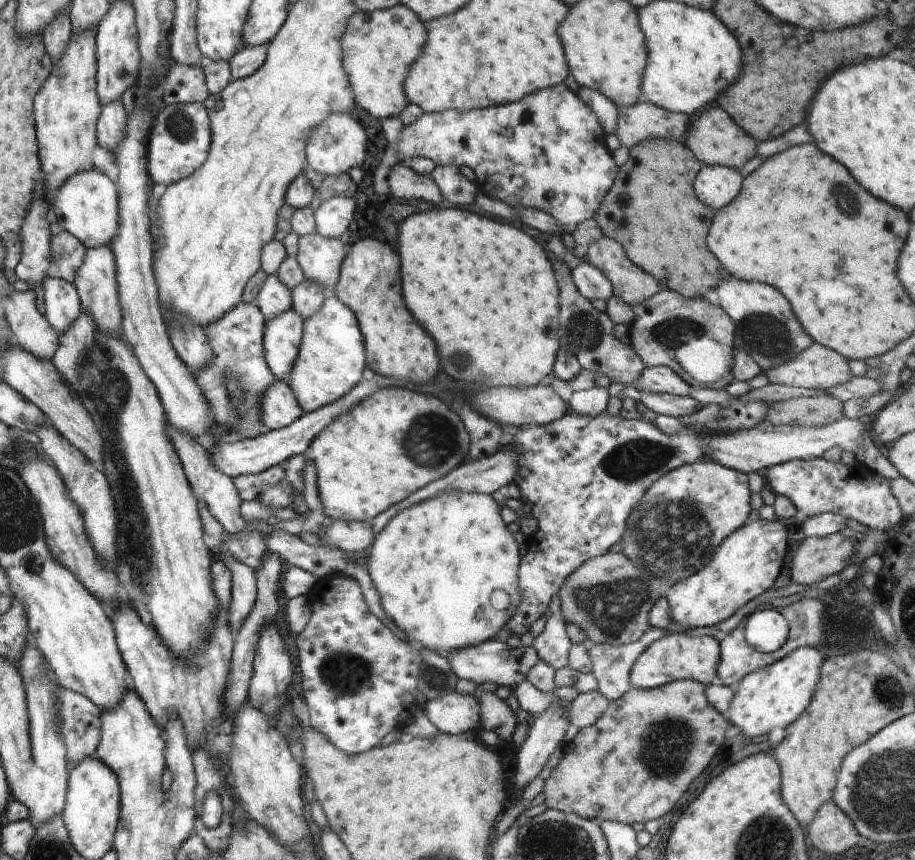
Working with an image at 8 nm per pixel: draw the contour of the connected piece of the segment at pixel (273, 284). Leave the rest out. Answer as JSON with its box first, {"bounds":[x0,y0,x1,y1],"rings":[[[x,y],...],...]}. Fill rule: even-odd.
{"bounds":[254,274,293,321],"rings":[[[269,274],[254,304],[260,309],[266,321],[272,320],[293,308],[291,290],[280,282],[279,276]]]}

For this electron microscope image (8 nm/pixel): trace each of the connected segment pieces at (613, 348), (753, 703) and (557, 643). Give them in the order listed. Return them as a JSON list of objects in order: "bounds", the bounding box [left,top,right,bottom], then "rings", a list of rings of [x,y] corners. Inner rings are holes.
[{"bounds":[549,256,645,386],"rings":[[[554,256],[549,258],[554,271],[556,282],[559,286],[560,314],[558,314],[558,340],[559,346],[576,357],[581,368],[594,372],[598,377],[608,376],[611,381],[620,382],[624,386],[634,386],[642,374],[645,366],[631,345],[620,342],[612,333],[615,324],[612,323],[606,312],[594,308],[591,302],[580,296],[576,285],[572,282],[571,270]]]},{"bounds":[728,648,823,738],"rings":[[[796,648],[778,662],[748,673],[734,687],[734,698],[728,710],[729,722],[738,726],[748,738],[764,736],[774,728],[786,728],[808,708],[820,678],[823,660],[814,648]]]},{"bounds":[533,595,572,669],"rings":[[[555,595],[548,608],[545,628],[533,641],[539,659],[555,669],[568,666],[572,642],[566,634],[566,623],[561,614],[561,600],[559,595]]]}]

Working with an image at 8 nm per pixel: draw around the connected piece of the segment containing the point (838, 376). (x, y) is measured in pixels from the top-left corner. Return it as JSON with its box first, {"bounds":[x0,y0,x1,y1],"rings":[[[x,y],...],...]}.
{"bounds":[762,343,854,390],"rings":[[[818,343],[808,346],[798,358],[788,360],[784,366],[762,373],[766,374],[768,383],[822,390],[846,384],[854,378],[844,356]]]}

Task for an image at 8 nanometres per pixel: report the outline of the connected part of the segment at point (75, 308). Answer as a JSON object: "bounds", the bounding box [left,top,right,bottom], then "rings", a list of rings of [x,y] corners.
{"bounds":[44,275,82,334],"rings":[[[52,275],[46,279],[44,318],[57,334],[64,334],[82,314],[82,303],[73,283]]]}

